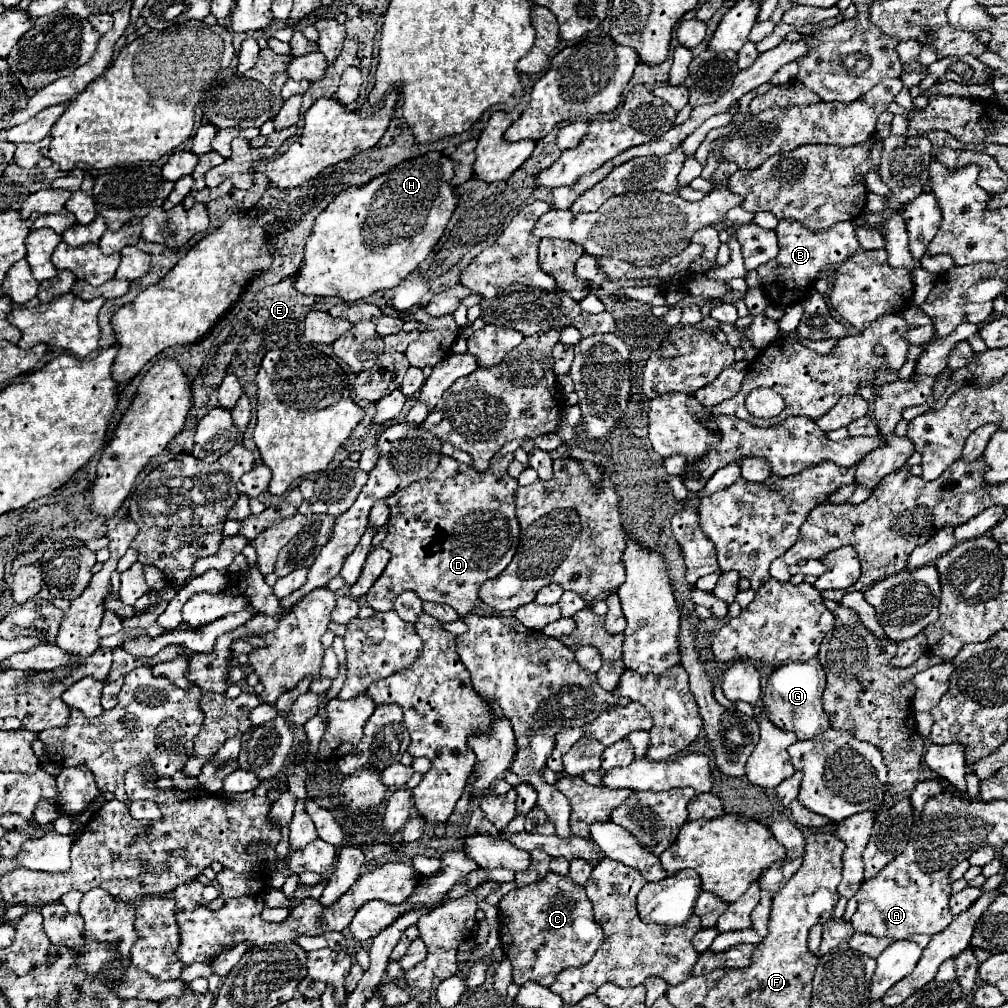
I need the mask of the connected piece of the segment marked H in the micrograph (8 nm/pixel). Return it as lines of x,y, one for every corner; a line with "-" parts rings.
428,152
400,162
396,168
372,178
360,188
340,192
316,218
312,234
306,240
296,288
302,294
340,296
346,302
354,302
370,296
372,292
398,286
436,246
458,204
456,188
450,184
454,176
452,168
454,162
450,156
444,156
442,152

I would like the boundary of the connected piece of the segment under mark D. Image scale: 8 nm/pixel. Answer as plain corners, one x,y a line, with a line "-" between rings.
506,454
506,456
500,458
500,462
498,462
494,468
488,468
486,472
476,472
476,470
474,470
472,466
468,466
468,464
462,464
462,462
458,462
458,460
450,458
450,456
442,456
438,468
432,472
432,476
430,476
428,480
414,482
414,484
410,484
408,488
404,488
404,490
400,490
400,492
396,492
396,494
392,494
392,496
386,498
386,504
388,504
388,508
390,508
390,520
388,520
388,526
386,526
386,538
382,540
380,546
386,548
386,550
392,554
392,558
390,558
390,564
388,564
388,568
386,568
386,574
384,574
382,578
378,578
376,584
368,590
366,602
370,604
370,608
374,608
374,610
392,610
396,596
402,594
402,592
406,592
406,590
414,590
424,602
448,604
448,606
452,606
460,616
466,616
466,614
470,614
470,612
476,608
476,604
478,604
478,600
480,600
480,598
478,598
478,588
480,588
486,580
496,578
496,576
510,564
510,560
512,560
512,556
514,556
514,552
516,552
516,546
518,546
520,526
518,526
518,520
516,520
516,512
514,512
514,496
516,496
518,482
506,474
506,468
508,468
508,464
510,464
512,460
514,460
514,454

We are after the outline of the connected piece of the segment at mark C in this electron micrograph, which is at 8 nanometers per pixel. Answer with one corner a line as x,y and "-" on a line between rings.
548,872
544,880
508,892
500,900
498,910
500,910
500,948
512,962
512,980
520,986
526,982
550,986
556,980
556,974
562,972
564,968
576,968
588,964
588,960
602,944
602,928
594,920
592,904
584,888
574,884
570,876
556,876

